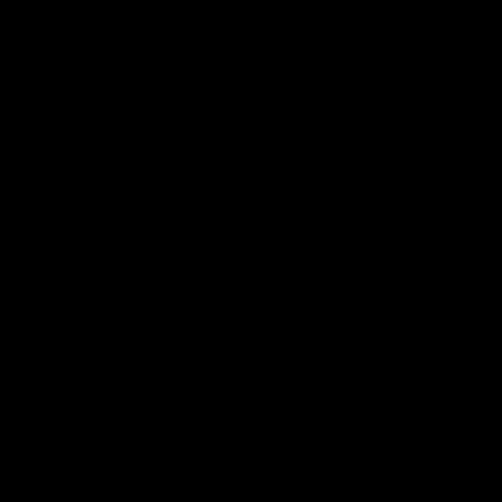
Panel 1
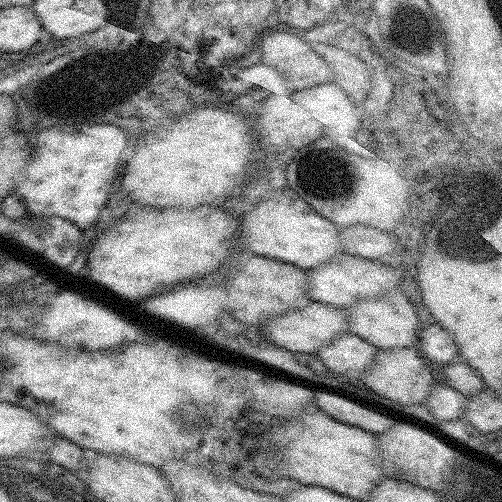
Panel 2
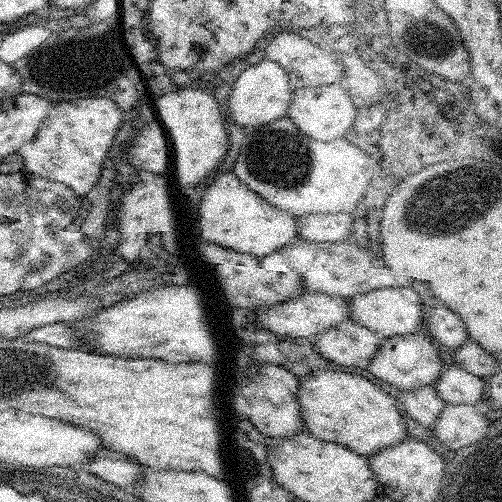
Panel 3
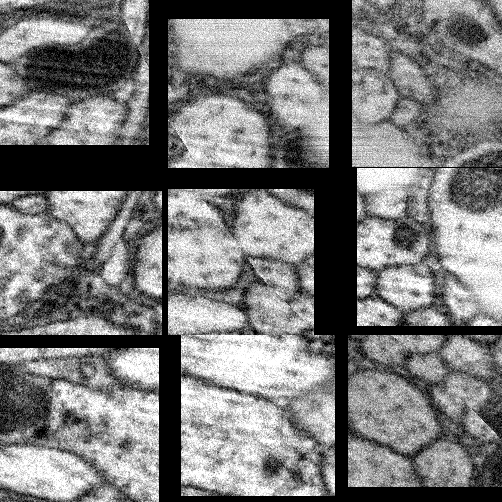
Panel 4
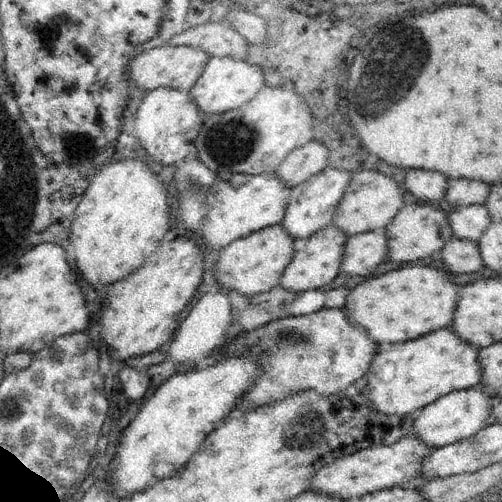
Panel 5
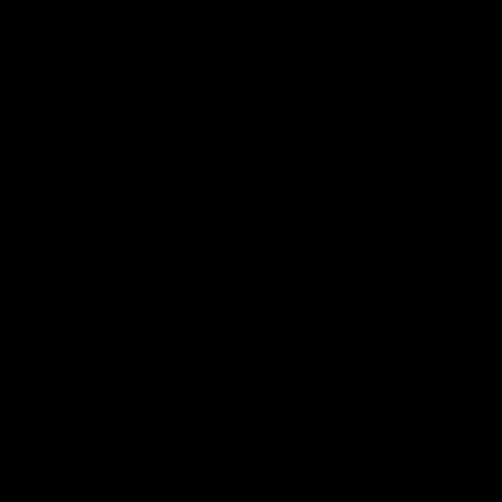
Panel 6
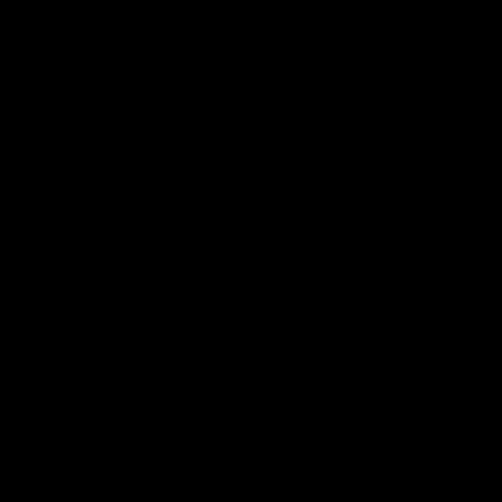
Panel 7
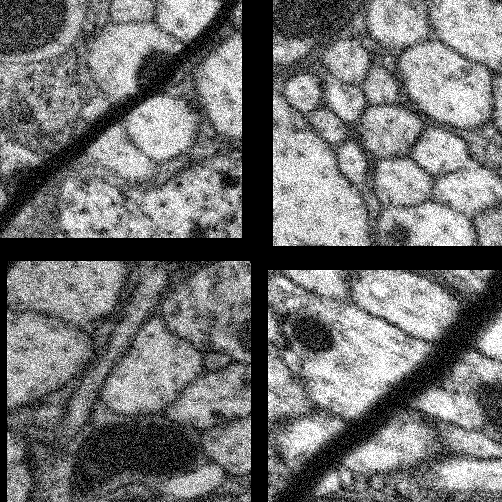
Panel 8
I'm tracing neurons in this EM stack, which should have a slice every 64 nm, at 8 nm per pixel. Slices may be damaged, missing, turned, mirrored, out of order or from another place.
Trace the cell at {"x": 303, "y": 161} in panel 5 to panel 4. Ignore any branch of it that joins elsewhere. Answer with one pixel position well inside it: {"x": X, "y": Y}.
{"x": 393, "y": 204}

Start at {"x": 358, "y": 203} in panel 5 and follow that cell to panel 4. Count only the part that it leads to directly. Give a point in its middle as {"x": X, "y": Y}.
{"x": 412, "y": 288}

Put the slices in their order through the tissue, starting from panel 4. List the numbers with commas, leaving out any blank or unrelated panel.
4, 8, 3, 2, 5

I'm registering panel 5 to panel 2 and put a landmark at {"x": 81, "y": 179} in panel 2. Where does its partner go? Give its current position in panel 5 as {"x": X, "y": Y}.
{"x": 52, "y": 298}

